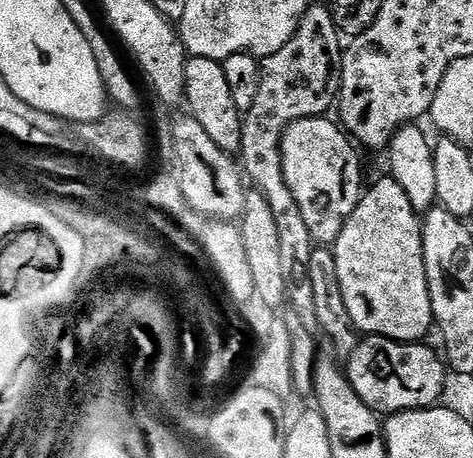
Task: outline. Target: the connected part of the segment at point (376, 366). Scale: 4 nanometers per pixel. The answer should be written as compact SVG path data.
M367 336L345 362L345 373L357 396L380 416L402 410L426 410L442 399L449 373L444 359L419 342L395 342L391 338Z

